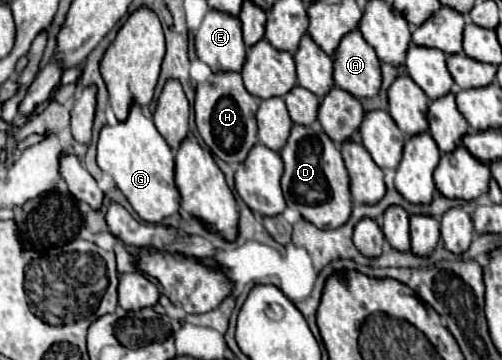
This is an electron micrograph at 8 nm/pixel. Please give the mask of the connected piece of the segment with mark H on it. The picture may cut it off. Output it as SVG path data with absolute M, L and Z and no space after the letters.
M214 73L214 75L210 75L210 79L206 83L196 87L196 103L194 103L196 127L198 127L198 133L204 139L206 147L212 151L212 155L216 155L218 159L222 159L226 163L242 163L248 157L250 149L258 143L258 123L256 123L258 105L260 105L260 101L246 91L240 73Z

